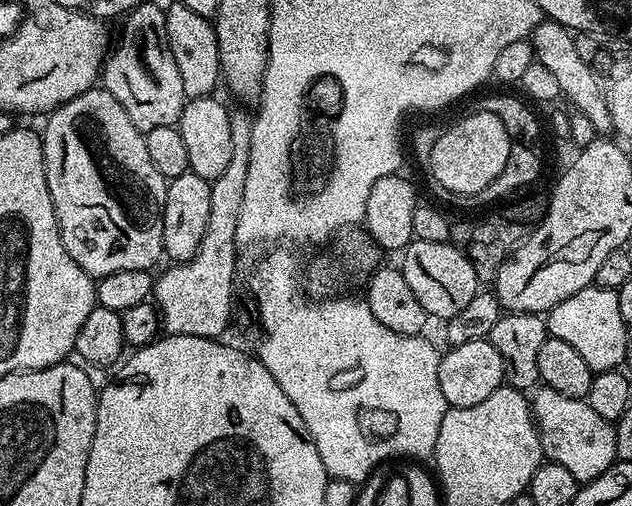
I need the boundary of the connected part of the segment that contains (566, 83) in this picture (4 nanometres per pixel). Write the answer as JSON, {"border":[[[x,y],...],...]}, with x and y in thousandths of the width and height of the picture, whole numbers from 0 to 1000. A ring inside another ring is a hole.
{"border":[[[858,40],[842,59],[839,81],[847,121],[856,123],[883,156],[883,174],[888,188],[894,196],[899,192],[900,206],[897,204],[897,208],[910,223],[929,229],[934,245],[940,245],[945,267],[967,267],[970,263],[968,231],[965,229],[965,213],[959,206],[951,148],[943,148],[935,138],[938,132],[934,125],[921,119],[921,111],[915,111],[915,87],[907,61],[881,43]]]}

